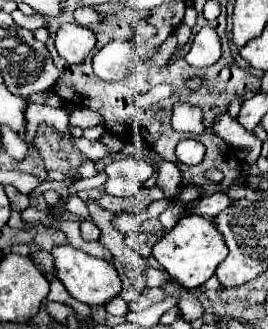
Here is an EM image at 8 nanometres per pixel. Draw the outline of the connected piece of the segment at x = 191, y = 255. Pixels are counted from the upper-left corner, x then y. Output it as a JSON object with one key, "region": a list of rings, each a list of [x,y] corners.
{"region":[[[188,214],[172,230],[164,232],[164,236],[158,238],[152,248],[152,254],[178,284],[188,290],[194,290],[200,288],[210,276],[214,276],[216,266],[228,256],[228,248],[224,244],[222,234],[218,234],[218,230],[214,228],[212,220],[206,220],[198,214]]]}

